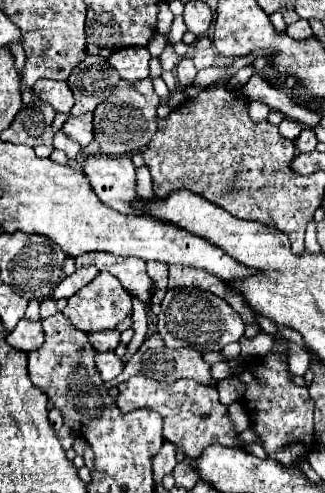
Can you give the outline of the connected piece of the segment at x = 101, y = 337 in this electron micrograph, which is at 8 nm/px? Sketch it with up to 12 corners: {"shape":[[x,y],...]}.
{"shape":[[118,330],[92,332],[88,340],[94,350],[116,350]]}

